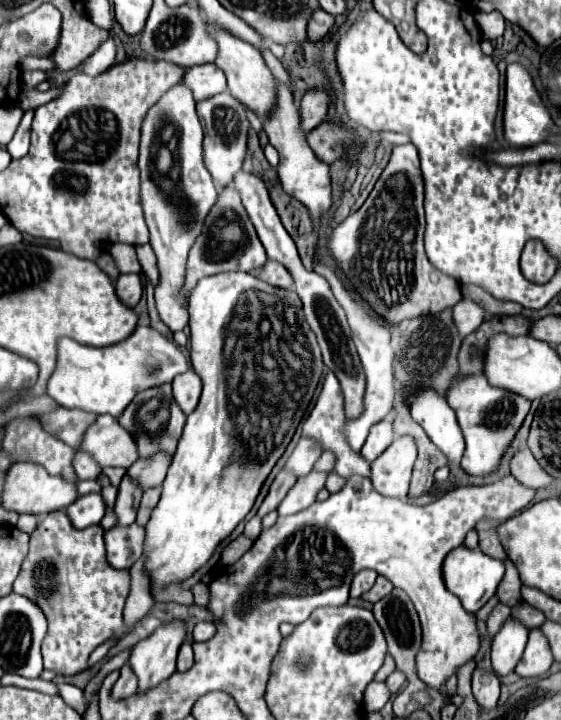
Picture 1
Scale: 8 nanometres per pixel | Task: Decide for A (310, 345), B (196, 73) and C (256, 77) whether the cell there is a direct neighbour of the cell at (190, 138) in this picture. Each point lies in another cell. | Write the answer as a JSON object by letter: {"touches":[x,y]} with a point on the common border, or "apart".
{"A":{"touches":[188,311]},"B":{"touches":[189,90]},"C":"apart"}

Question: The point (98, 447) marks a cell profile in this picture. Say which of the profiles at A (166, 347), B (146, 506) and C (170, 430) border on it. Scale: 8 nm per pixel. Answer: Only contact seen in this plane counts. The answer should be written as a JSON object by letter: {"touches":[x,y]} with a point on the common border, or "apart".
{"A":{"touches":[109,414]},"B":"apart","C":{"touches":[130,435]}}

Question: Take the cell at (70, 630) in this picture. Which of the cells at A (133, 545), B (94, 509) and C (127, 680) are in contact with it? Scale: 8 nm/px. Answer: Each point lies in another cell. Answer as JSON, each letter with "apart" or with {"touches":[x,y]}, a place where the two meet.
{"A":{"touches":[106,556]},"B":{"touches":[75,526]},"C":"apart"}

